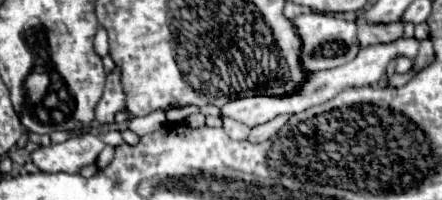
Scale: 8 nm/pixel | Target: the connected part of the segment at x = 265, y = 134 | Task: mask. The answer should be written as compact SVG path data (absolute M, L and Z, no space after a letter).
M281 114L277 118L273 118L271 122L265 122L265 124L259 124L255 128L251 128L251 134L249 134L249 140L251 142L265 142L269 140L273 134L277 134L277 130L289 120L287 114Z

